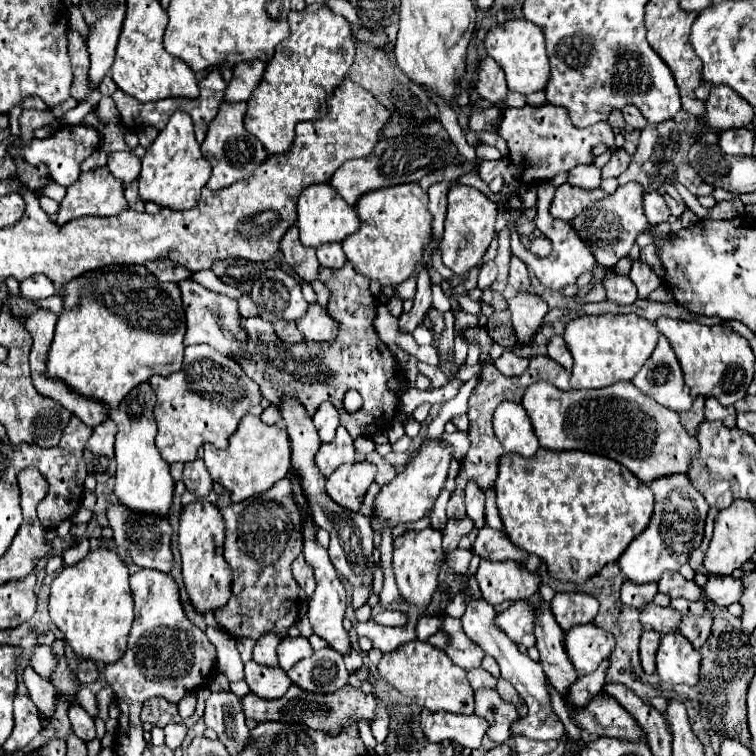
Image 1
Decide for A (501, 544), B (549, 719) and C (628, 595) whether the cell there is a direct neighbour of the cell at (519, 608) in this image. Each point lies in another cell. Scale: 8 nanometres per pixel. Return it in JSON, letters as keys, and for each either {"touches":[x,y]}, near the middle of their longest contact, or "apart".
{"A":"apart","B":{"touches":[503,631]},"C":"apart"}

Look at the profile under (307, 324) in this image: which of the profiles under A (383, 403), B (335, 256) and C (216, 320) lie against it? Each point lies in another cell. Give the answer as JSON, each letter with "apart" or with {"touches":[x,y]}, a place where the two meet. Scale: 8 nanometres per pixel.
{"A":{"touches":[336,334]},"B":"apart","C":"apart"}

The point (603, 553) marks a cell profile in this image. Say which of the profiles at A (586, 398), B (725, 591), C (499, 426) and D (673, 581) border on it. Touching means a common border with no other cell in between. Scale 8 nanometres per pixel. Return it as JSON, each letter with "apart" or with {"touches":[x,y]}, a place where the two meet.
{"A":{"touches":[598,455]},"B":"apart","C":{"touches":[523,455]},"D":"apart"}

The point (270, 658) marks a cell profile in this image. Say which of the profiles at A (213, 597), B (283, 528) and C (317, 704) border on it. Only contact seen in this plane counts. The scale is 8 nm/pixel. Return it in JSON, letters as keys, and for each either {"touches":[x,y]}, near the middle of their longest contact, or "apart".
{"A":"apart","B":{"touches":[269,632]},"C":"apart"}

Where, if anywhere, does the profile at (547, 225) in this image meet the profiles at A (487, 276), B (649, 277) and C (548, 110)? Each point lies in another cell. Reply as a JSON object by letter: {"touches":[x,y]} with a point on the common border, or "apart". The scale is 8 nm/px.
{"A":"apart","B":"apart","C":{"touches":[542,182]}}

